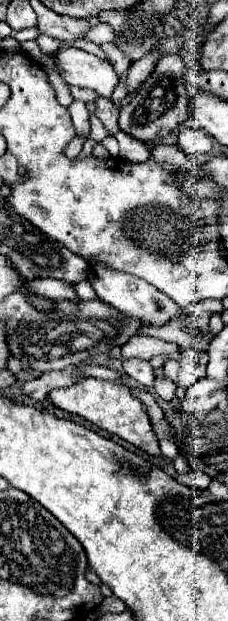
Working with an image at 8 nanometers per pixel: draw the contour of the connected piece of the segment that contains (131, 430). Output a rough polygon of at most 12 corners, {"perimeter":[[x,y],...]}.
{"perimeter":[[84,378],[48,398],[160,456],[148,408],[118,382]]}

